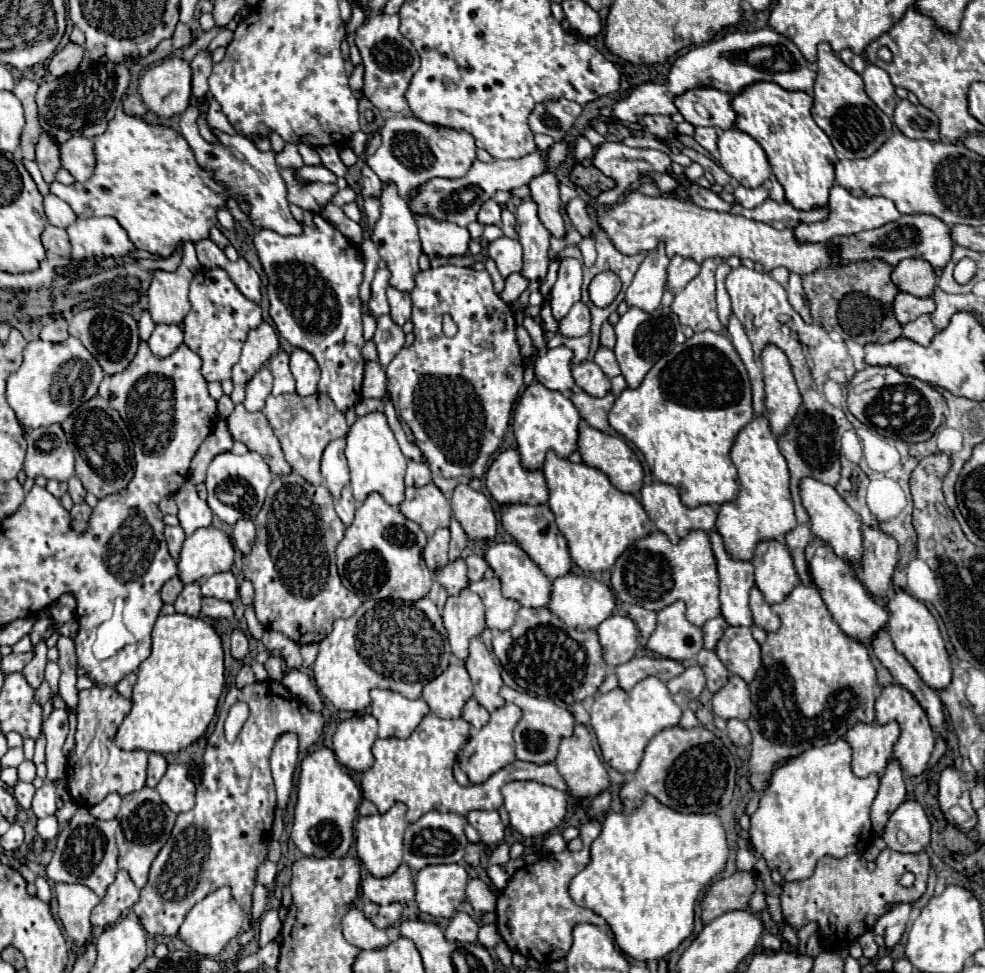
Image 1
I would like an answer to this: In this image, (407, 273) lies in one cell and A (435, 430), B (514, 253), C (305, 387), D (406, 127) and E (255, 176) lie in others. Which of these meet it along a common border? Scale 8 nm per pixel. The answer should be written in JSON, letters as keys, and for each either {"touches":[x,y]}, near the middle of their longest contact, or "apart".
{"A":{"touches":[415,282]},"B":"apart","C":"apart","D":{"touches":[396,189]},"E":"apart"}

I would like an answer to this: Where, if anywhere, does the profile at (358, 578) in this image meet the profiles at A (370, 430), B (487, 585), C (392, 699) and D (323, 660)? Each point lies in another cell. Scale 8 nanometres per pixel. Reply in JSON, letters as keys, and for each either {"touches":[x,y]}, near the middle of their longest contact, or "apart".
{"A":{"touches":[381,496]},"B":"apart","C":"apart","D":{"touches":[397,598]}}

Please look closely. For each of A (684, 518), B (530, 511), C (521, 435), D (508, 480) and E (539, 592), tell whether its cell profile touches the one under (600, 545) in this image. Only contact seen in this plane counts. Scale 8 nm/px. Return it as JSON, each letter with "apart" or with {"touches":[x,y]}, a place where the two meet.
{"A":{"touches":[646,512]},"B":{"touches":[560,532]},"C":{"touches":[555,454]},"D":{"touches":[546,485]},"E":"apart"}

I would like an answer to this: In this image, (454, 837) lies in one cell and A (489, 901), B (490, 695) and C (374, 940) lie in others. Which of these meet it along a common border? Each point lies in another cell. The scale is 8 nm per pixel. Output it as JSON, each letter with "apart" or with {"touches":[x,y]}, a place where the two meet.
{"A":"apart","B":"apart","C":"apart"}

